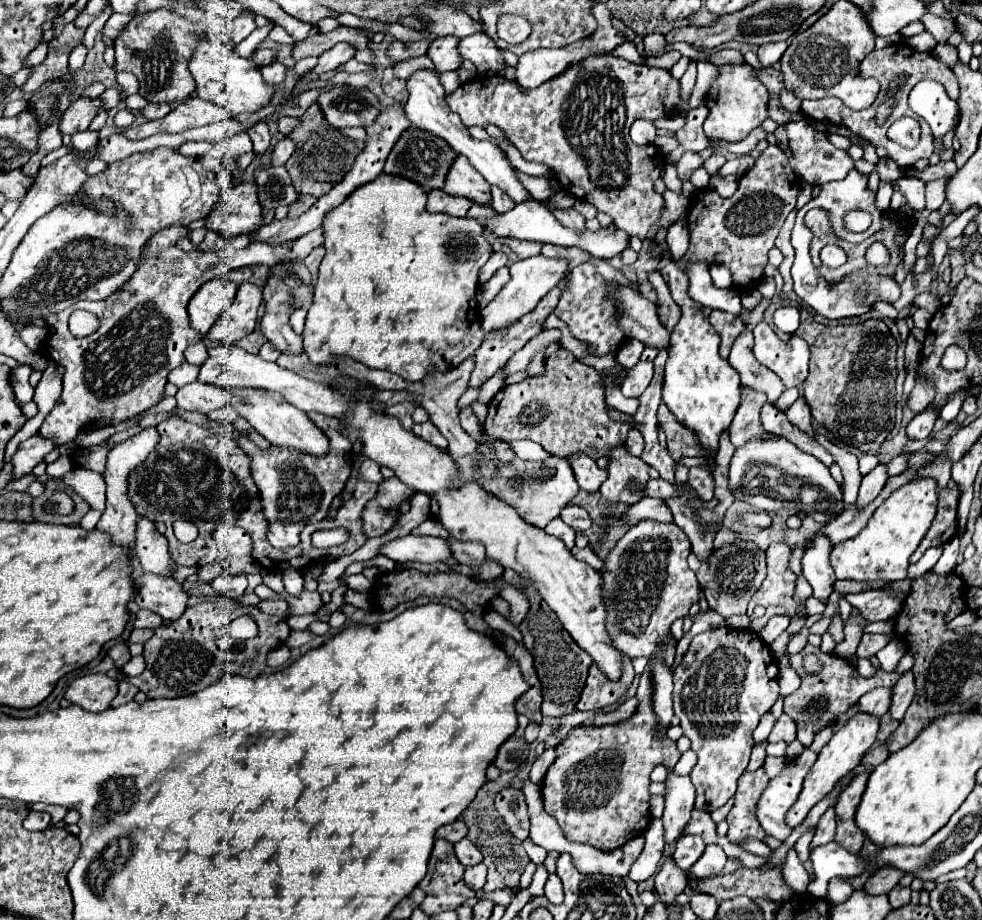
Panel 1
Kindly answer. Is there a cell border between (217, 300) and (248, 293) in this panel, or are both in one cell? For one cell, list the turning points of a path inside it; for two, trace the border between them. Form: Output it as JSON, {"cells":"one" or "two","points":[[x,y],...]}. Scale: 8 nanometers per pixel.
{"cells":"two","points":[[206,335],[217,320],[217,317],[233,302],[238,286]]}

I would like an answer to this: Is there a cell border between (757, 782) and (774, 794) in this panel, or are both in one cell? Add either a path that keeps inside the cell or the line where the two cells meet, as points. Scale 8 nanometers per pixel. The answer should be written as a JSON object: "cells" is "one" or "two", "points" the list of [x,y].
{"cells":"two","points":[[770,779],[769,786],[761,795],[761,800],[758,802],[757,807],[757,819],[761,823],[761,827],[770,836]]}

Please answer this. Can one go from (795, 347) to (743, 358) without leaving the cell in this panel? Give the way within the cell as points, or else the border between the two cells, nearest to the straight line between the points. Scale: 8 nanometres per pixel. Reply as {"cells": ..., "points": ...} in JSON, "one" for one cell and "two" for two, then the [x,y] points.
{"cells":"two","points":[[752,331],[754,335],[754,347],[752,350],[754,356],[759,363],[765,365],[766,368],[769,368],[779,377],[786,388]]}

